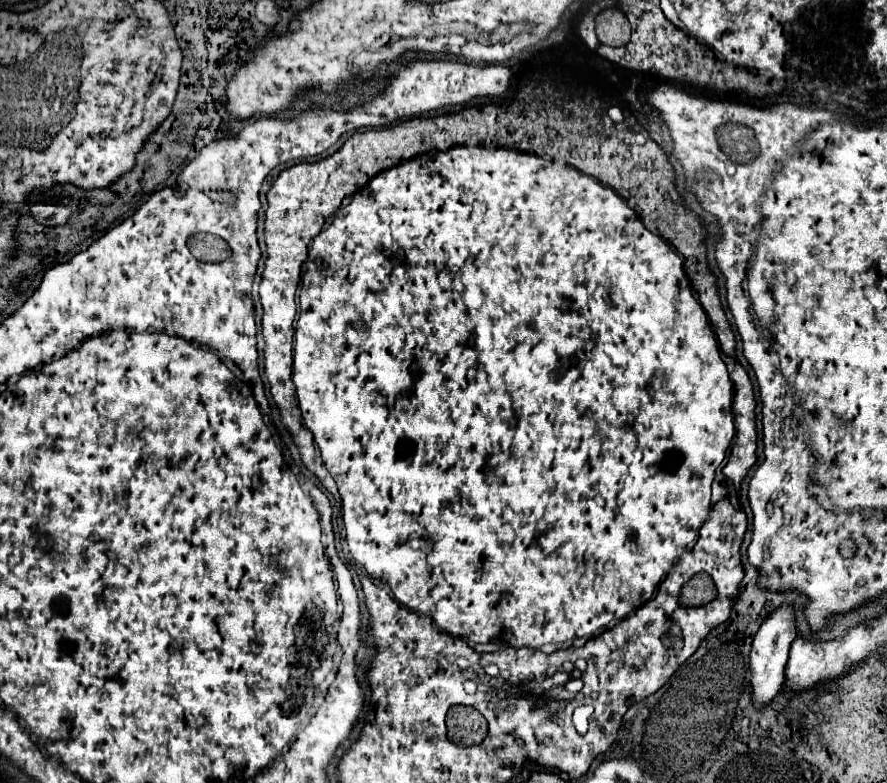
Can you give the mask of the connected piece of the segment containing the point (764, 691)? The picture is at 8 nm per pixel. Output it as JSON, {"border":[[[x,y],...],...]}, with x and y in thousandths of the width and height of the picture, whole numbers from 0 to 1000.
{"border":[[[884,773],[868,783],[868,788],[857,798],[855,811],[850,814],[848,831],[846,831],[846,860],[848,860],[848,898],[850,903],[864,903],[879,883],[884,872],[884,852],[888,847],[891,824],[897,816],[895,806],[895,778]]]}

